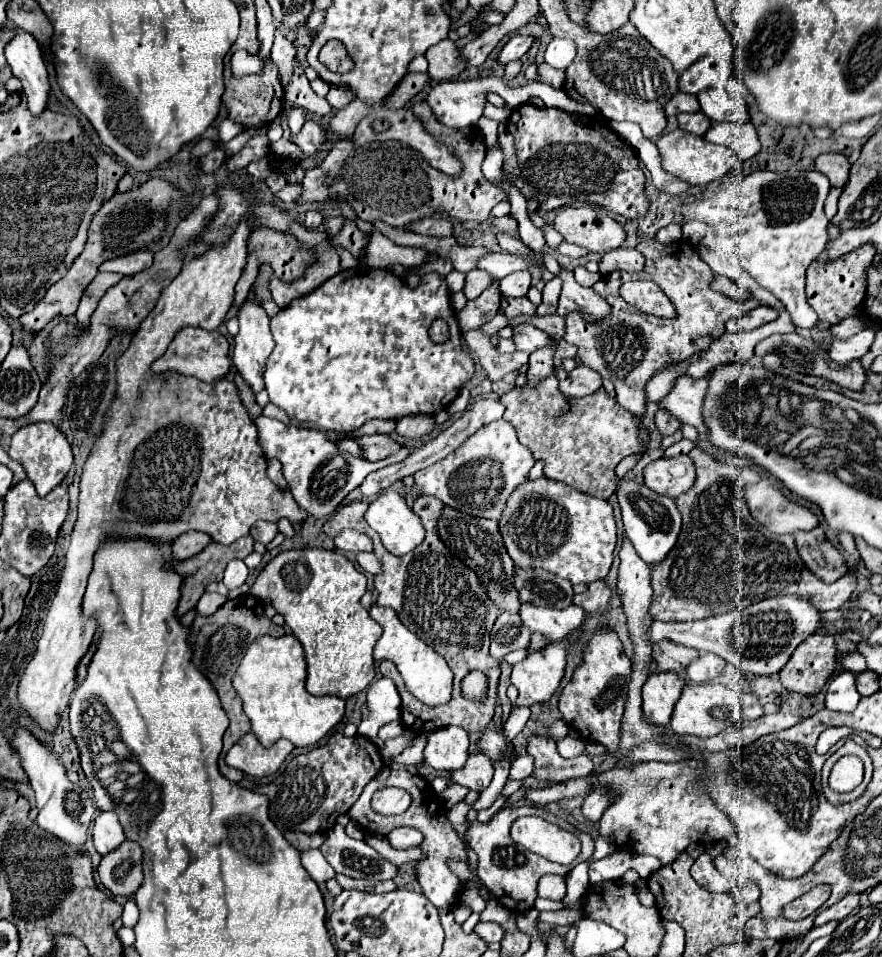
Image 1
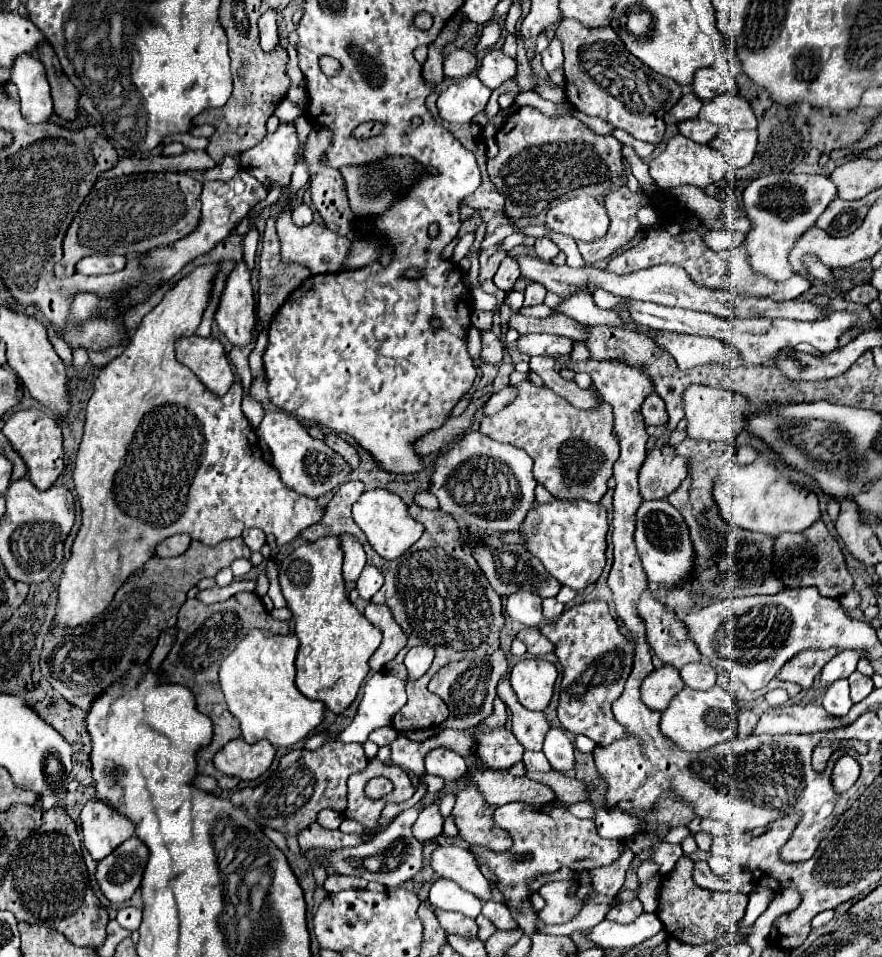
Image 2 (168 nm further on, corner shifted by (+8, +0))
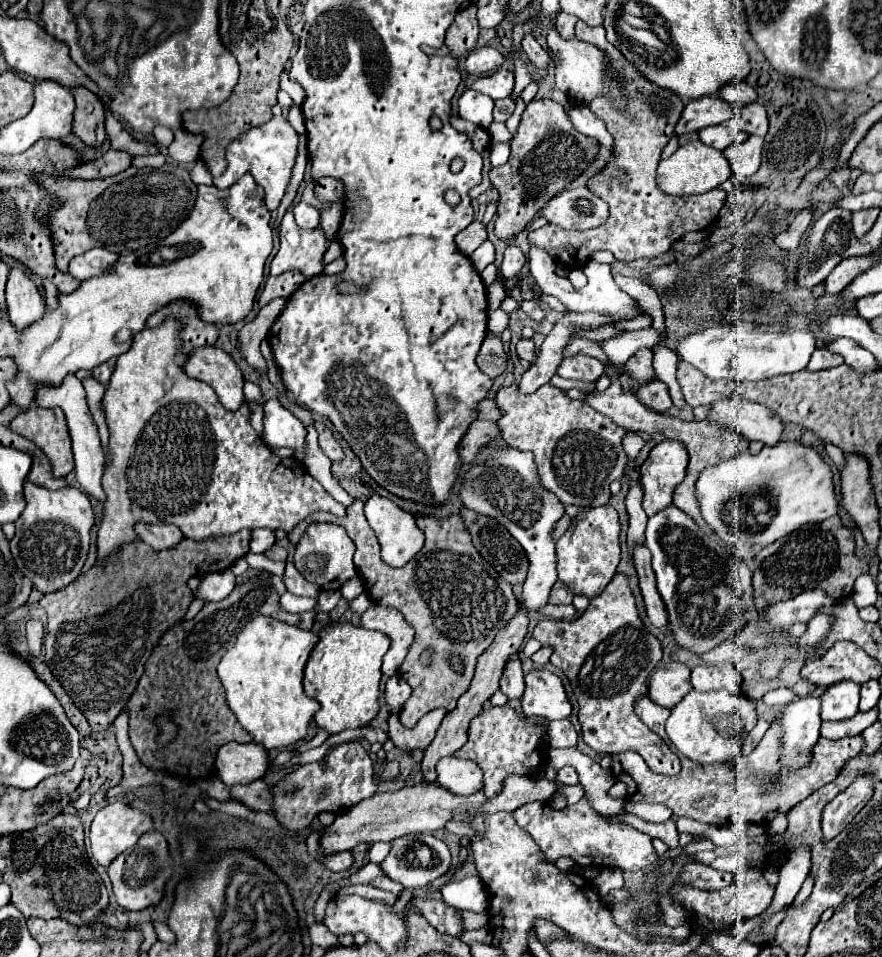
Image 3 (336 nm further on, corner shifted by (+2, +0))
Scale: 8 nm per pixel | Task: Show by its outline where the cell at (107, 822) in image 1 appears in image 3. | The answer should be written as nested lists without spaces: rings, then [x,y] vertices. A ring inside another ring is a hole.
[[[109,803],[97,811],[89,839],[93,857],[107,867],[119,853],[131,849],[137,839],[153,829],[149,813],[129,807],[125,803]]]

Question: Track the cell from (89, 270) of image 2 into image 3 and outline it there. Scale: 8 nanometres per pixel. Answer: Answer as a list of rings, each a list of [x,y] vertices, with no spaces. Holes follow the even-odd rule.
[[[91,249],[83,255],[77,255],[71,263],[69,263],[69,273],[75,279],[91,279],[91,277],[99,277],[105,275],[113,269],[113,265],[117,263],[119,255],[111,253],[111,251],[103,251],[103,249]]]

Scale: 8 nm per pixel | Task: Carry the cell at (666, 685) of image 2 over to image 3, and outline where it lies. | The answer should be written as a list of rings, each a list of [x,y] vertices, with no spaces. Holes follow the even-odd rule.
[[[669,663],[657,669],[649,679],[649,697],[657,705],[671,709],[691,691],[689,673],[691,669],[685,663]]]

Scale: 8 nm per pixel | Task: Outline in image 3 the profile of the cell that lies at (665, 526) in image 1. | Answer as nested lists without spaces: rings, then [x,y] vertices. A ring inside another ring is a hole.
[[[669,505],[649,517],[645,537],[645,545],[653,555],[651,563],[657,575],[657,589],[665,601],[675,641],[691,653],[699,655],[727,639],[733,639],[747,623],[747,619],[751,619],[749,607],[753,605],[753,587],[749,567],[739,557],[727,555],[727,551],[723,551],[723,547],[719,547],[713,539],[707,539],[707,535],[697,527],[697,523],[675,505]]]

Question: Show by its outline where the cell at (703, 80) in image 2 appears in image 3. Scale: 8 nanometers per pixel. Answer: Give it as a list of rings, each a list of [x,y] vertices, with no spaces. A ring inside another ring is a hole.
[[[729,81],[723,87],[719,87],[719,97],[729,101],[729,103],[737,103],[737,105],[747,105],[753,103],[757,99],[757,93],[751,85],[747,85],[745,81]]]

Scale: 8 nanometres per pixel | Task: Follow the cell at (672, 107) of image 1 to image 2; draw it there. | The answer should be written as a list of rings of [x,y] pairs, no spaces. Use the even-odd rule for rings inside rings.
[[[687,93],[679,99],[679,103],[665,115],[665,123],[683,123],[689,119],[695,119],[699,115],[701,109],[701,99],[697,99],[697,95]]]

